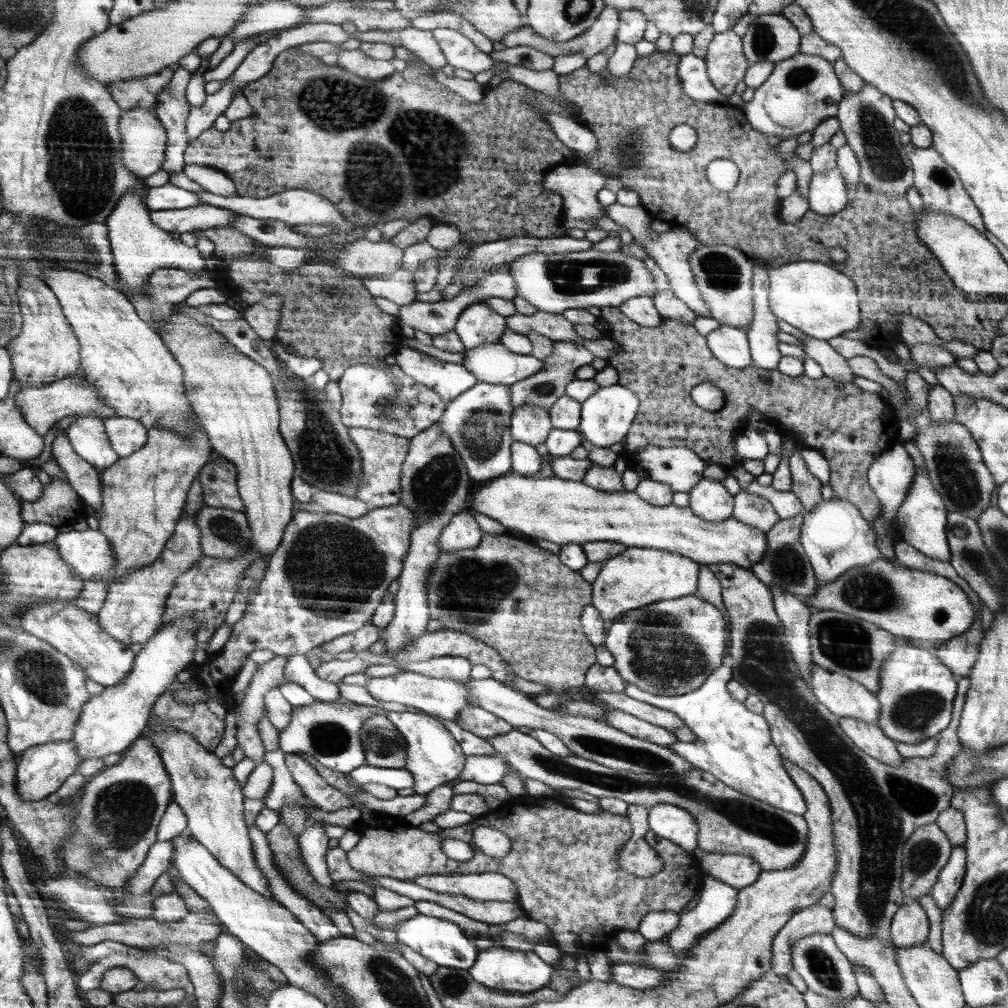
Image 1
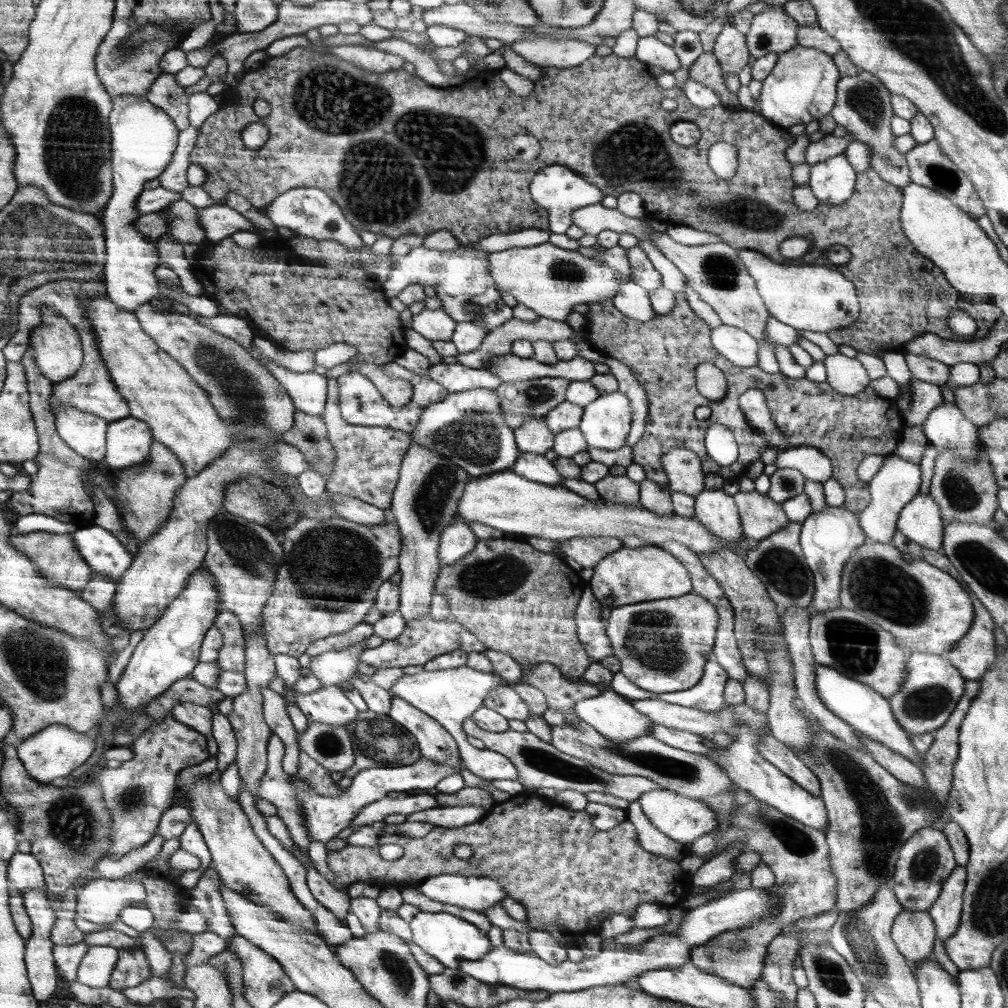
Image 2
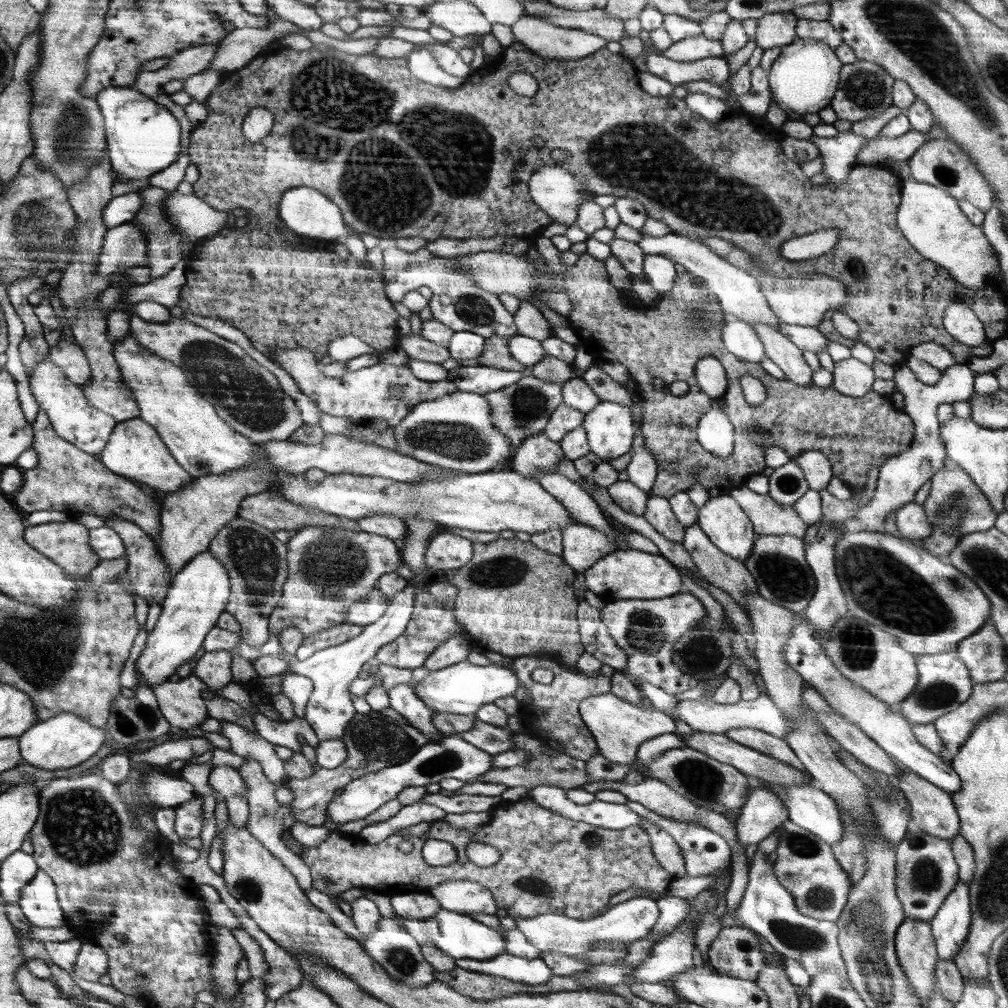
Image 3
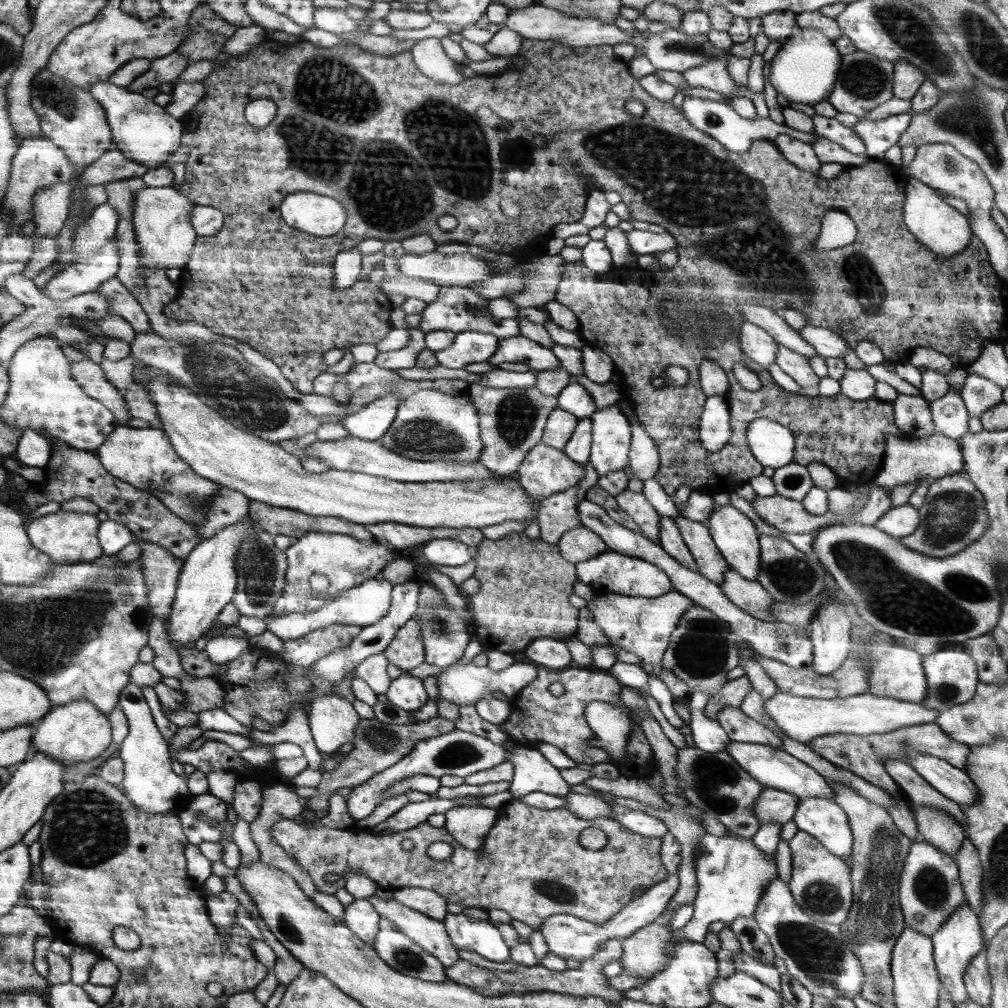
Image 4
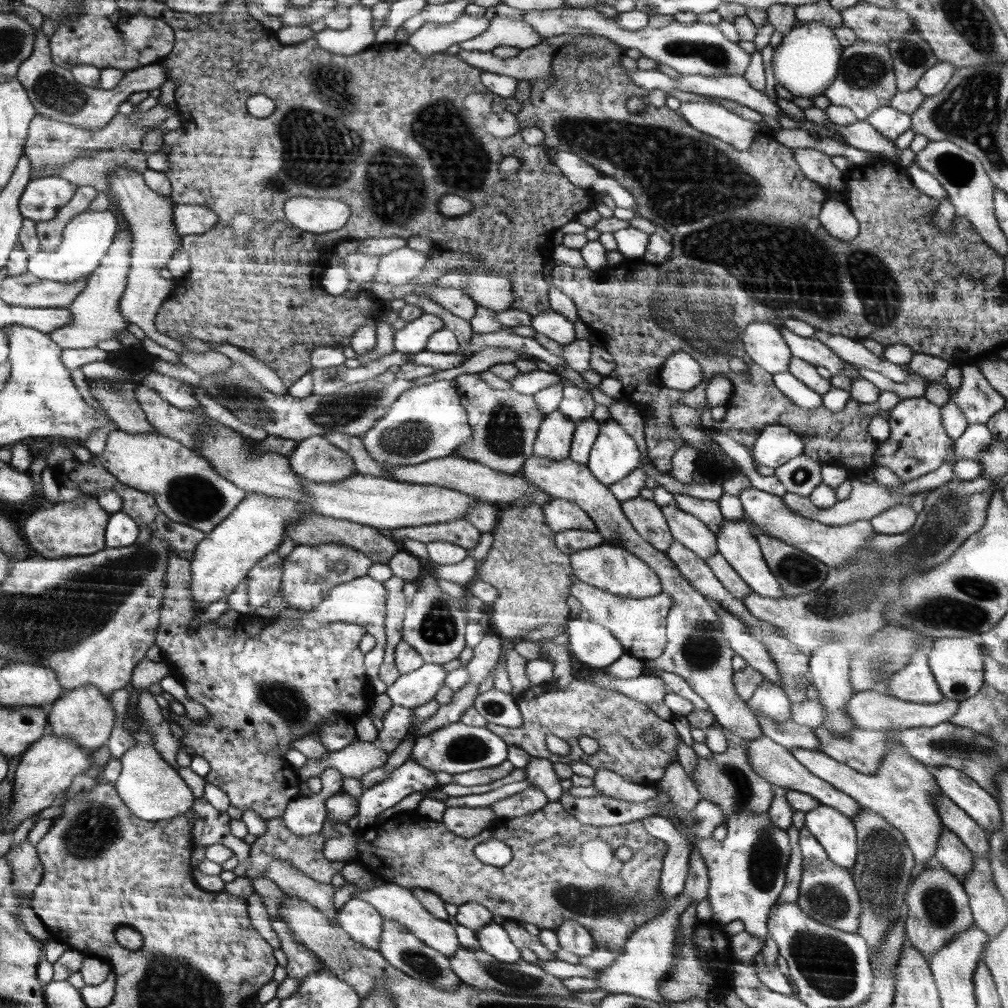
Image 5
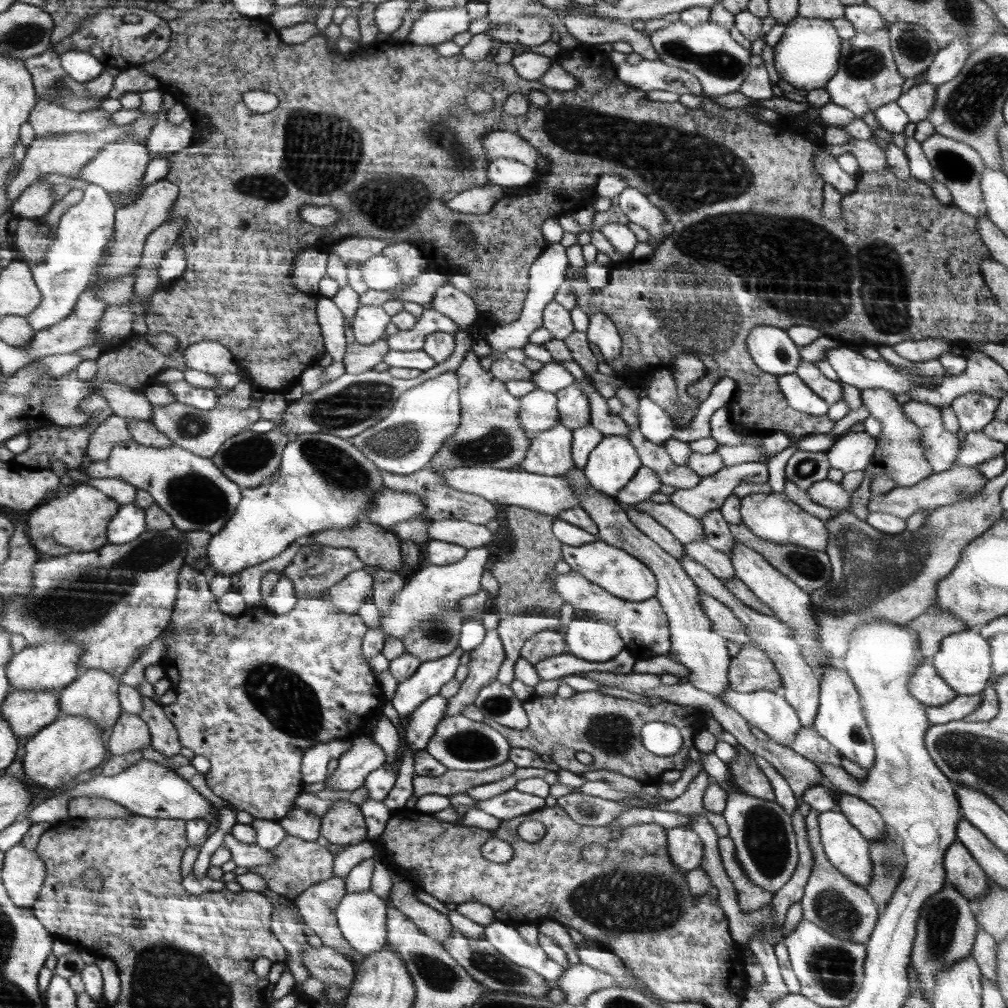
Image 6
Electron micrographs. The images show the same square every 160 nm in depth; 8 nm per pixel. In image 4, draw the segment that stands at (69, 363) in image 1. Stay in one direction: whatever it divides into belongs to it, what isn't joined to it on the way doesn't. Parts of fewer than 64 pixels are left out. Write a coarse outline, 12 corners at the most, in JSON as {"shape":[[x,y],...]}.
{"shape":[[91,359],[71,362],[73,379],[110,408],[122,425],[131,419],[118,389]]}

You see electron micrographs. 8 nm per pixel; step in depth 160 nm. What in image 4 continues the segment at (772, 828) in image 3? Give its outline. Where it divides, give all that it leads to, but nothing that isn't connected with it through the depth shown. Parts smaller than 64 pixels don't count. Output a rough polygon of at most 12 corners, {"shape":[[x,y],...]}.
{"shape":[[767,787],[753,813],[760,825],[793,820],[800,798]]}

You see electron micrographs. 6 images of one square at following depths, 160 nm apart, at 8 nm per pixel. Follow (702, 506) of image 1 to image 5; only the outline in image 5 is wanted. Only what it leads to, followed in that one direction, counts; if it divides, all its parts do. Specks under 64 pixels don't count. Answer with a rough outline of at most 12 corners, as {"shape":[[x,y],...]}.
{"shape":[[746,520],[725,521],[717,550],[753,593],[788,598]]}

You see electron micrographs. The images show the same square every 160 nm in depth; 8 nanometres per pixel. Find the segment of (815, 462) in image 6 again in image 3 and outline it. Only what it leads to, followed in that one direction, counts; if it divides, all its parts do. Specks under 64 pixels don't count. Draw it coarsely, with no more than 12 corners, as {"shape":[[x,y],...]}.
{"shape":[[793,460],[773,469],[767,495],[793,505],[809,489]]}

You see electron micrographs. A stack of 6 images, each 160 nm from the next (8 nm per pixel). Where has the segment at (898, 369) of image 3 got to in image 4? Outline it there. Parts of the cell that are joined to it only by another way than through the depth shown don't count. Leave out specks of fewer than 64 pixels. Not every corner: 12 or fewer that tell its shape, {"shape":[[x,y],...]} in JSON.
{"shape":[[884,434],[878,486],[963,473],[959,441]]}

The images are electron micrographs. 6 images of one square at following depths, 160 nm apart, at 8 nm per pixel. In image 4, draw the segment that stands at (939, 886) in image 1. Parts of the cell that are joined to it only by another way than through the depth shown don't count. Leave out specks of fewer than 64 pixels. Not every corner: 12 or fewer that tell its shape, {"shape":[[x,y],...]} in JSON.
{"shape":[[964,901],[931,936],[936,970],[955,1006],[972,957],[987,948]]}

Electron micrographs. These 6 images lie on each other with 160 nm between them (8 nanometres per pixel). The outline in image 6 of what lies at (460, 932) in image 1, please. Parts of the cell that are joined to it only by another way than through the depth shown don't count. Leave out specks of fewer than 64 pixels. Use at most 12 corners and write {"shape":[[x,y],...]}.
{"shape":[[495,920],[482,937],[514,964],[557,980],[565,966]]}

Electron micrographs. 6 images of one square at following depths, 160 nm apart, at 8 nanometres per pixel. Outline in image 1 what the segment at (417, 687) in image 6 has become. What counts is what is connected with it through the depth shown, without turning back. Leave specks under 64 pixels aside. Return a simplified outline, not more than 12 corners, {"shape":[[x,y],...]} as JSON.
{"shape":[[388,711],[418,795],[461,778],[467,758],[442,722]]}

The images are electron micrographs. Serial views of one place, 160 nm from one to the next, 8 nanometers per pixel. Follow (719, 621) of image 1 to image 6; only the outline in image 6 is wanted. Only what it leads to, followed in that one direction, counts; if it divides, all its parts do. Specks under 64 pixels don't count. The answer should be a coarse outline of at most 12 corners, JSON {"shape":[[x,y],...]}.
{"shape":[[570,570],[554,590],[578,615],[610,623],[633,661],[673,648],[654,597],[626,601]]}

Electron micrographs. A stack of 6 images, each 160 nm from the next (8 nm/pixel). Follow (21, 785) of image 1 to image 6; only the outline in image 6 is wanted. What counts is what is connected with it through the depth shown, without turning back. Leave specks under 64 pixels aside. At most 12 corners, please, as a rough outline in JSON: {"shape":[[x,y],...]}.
{"shape":[[81,671],[62,688],[64,715],[85,716],[98,728],[120,716],[117,676]]}

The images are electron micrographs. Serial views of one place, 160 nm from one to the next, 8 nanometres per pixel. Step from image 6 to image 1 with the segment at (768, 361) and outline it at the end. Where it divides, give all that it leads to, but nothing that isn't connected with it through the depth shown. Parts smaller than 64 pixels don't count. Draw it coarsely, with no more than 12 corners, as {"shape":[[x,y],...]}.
{"shape":[[722,325],[705,336],[726,366],[753,364],[747,332]]}

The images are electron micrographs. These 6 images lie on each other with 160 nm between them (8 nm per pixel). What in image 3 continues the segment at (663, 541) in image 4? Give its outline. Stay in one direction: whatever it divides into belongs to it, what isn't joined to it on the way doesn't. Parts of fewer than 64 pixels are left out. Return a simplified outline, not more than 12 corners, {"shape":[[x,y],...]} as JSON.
{"shape":[[652,493],[643,517],[666,541],[682,544],[686,527],[668,499]]}

